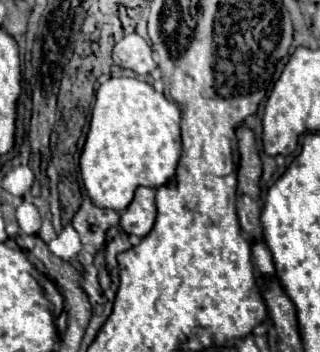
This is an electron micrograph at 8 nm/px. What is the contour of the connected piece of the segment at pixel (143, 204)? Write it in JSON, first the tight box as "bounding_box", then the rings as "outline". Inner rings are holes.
{"bounding_box":[120,188,156,236],"outline":[[[138,188],[132,204],[120,216],[120,226],[126,234],[134,236],[148,236],[154,220],[156,220],[156,204],[154,204],[156,190],[154,188]]]}

